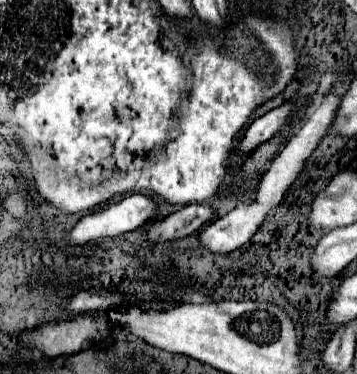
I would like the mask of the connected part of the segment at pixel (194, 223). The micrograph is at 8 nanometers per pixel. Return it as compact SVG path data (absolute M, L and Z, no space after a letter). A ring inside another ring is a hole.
M188 204L178 212L156 220L148 228L148 238L154 242L184 238L192 232L198 232L206 222L216 218L216 210L208 204Z

